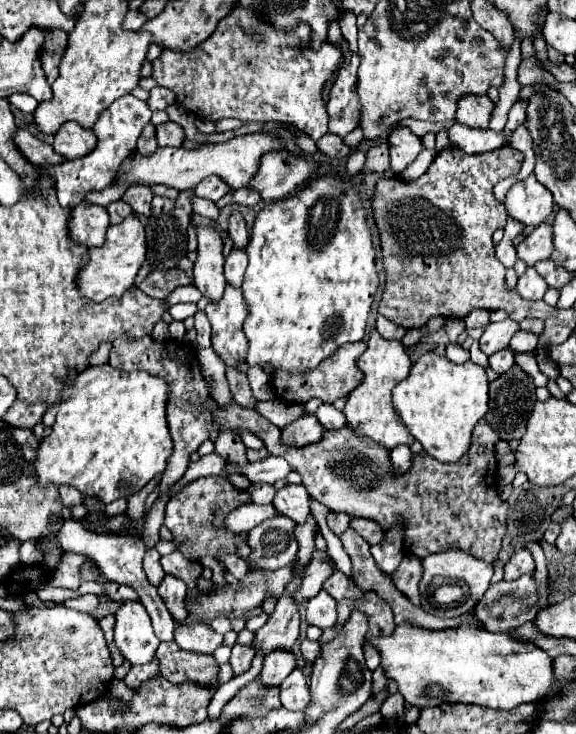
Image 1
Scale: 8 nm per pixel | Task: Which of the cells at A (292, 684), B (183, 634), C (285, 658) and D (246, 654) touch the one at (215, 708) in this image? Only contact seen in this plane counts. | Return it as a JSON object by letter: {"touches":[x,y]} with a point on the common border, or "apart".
{"A":"apart","B":"apart","C":{"touches":[262,665]},"D":{"touches":[249,668]}}

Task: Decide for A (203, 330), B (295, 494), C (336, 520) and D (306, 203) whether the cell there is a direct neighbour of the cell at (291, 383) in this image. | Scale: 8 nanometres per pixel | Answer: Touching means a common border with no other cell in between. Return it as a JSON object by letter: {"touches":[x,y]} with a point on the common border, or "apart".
{"A":"apart","B":"apart","C":"apart","D":{"touches":[320,363]}}

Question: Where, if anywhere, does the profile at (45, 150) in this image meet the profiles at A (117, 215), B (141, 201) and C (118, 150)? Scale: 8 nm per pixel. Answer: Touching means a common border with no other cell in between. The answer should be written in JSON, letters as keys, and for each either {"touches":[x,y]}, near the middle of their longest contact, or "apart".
{"A":"apart","B":"apart","C":{"touches":[53,164]}}

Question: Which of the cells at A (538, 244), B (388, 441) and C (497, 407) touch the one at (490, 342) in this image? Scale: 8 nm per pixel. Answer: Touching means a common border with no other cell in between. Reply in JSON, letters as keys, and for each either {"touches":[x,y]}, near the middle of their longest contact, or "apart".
{"A":"apart","B":"apart","C":"apart"}

